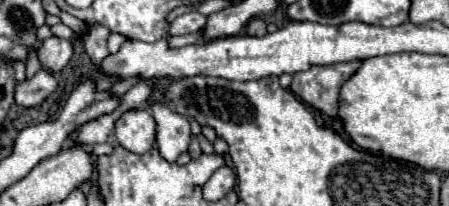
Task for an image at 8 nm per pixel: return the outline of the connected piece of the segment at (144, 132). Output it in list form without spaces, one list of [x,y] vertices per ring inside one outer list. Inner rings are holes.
[[[145,108],[129,110],[115,122],[115,136],[119,144],[135,154],[143,154],[153,148],[155,130],[155,120]]]

